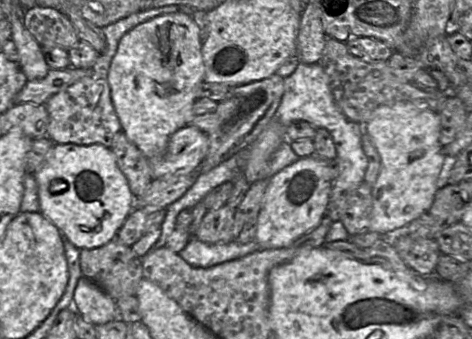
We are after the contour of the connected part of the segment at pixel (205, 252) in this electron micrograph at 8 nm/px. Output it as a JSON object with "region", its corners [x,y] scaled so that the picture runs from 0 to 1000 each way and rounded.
{"region":[[[407,699],[379,752],[409,788],[441,791],[549,737],[555,735],[540,708],[517,720],[498,711],[479,720],[443,720]]]}

